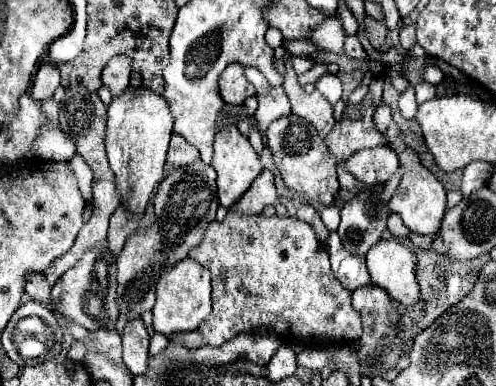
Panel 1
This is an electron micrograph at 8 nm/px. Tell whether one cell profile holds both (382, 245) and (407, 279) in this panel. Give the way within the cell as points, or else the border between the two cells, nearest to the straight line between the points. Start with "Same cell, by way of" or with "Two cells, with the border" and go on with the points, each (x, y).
Same cell, by way of (393, 266)

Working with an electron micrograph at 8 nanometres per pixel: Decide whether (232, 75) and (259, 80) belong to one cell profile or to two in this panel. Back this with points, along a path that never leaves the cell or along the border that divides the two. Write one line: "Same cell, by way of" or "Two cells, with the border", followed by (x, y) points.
Two cells, with the border (244, 67), (244, 73), (246, 75), (246, 78), (254, 85), (256, 93)

